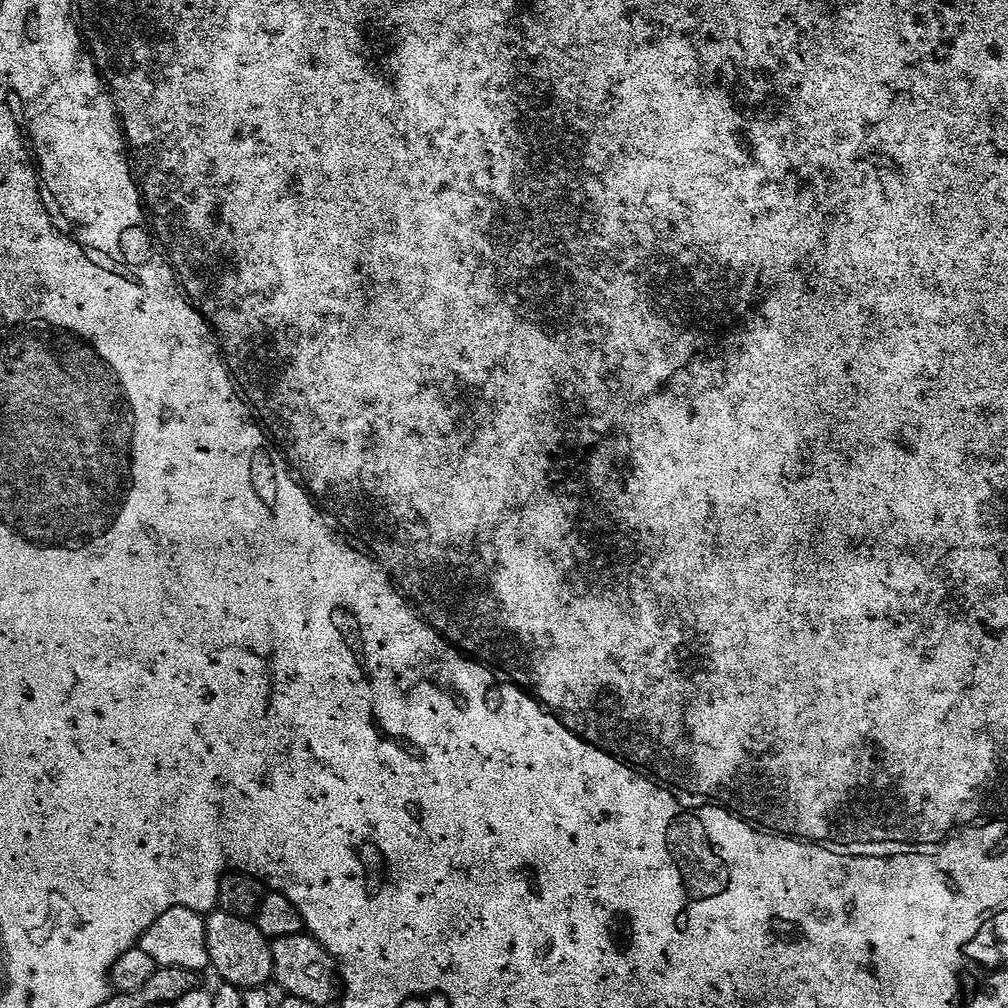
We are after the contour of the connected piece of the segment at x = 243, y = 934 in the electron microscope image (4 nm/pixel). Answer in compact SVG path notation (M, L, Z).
M213 911L206 920L206 946L208 947L208 962L211 971L216 971L221 976L219 979L225 984L233 984L241 990L260 990L265 987L263 984L267 980L273 979L272 945L252 920L243 920L229 912Z

